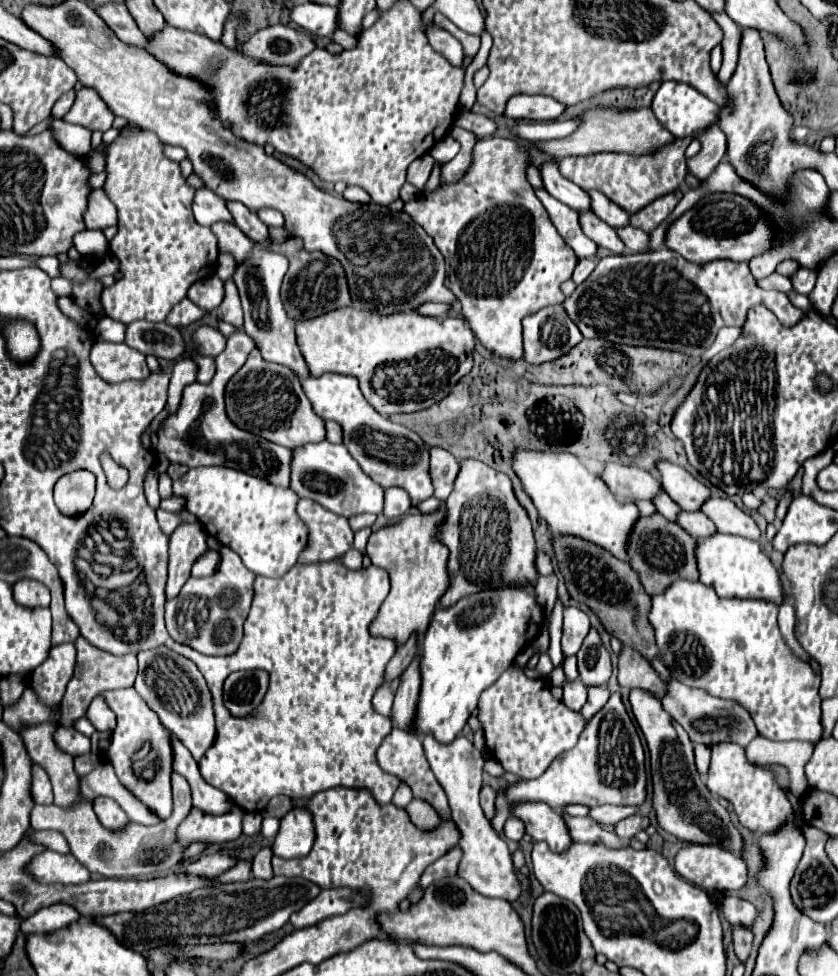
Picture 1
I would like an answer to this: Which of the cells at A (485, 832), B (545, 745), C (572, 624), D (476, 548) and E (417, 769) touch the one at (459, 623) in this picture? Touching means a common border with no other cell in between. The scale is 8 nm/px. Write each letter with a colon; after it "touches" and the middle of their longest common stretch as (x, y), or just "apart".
A: touches (439, 741)
B: touches (491, 685)
C: apart
D: touches (483, 591)
E: touches (416, 735)

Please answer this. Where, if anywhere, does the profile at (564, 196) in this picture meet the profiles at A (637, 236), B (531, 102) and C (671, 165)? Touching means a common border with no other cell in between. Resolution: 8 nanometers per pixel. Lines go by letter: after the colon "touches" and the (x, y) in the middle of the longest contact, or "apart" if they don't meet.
A: apart
B: apart
C: touches (569, 179)

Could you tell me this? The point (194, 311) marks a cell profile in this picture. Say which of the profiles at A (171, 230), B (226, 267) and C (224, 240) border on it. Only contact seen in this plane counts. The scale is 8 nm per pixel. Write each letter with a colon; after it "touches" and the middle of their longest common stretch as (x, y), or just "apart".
A: touches (172, 308)
B: apart
C: apart

